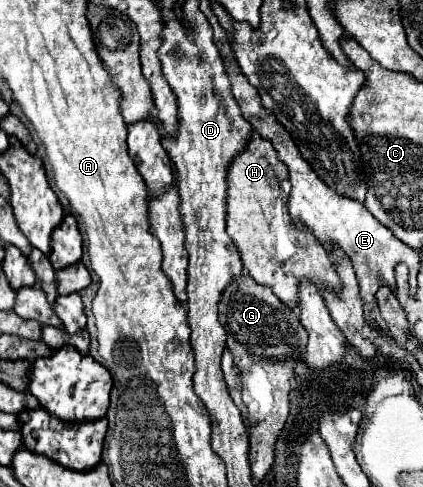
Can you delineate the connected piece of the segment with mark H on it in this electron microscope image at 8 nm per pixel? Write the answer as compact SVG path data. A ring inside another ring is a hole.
M252 130L252 136L248 140L248 146L244 152L232 160L228 166L228 196L226 196L226 232L232 238L234 246L240 252L242 264L248 270L248 274L264 286L270 286L272 292L284 302L284 304L298 304L298 284L302 278L312 280L318 284L318 288L340 288L340 278L334 268L332 256L322 248L322 244L316 244L316 238L310 232L304 232L300 224L296 224L288 214L288 196L290 196L290 182L288 182L288 168L278 160L278 154L274 146L264 140L260 134Z

